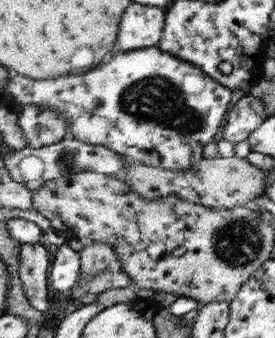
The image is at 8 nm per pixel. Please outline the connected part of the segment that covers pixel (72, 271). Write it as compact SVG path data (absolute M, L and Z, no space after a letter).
M65 243L55 249L55 266L52 266L52 281L58 291L71 291L82 278L82 254Z

